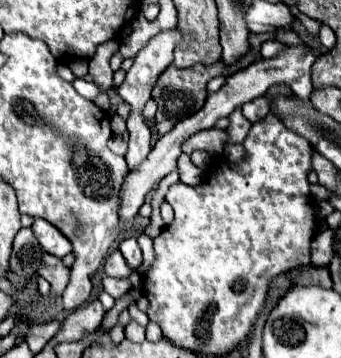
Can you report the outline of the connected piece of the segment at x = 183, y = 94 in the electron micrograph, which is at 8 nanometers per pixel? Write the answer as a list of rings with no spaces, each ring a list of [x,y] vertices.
[[[216,62],[212,66],[204,66],[204,64],[196,64],[192,68],[176,68],[174,64],[170,64],[160,76],[158,76],[158,82],[152,90],[152,98],[154,102],[158,104],[158,112],[156,112],[156,128],[158,128],[158,134],[162,136],[164,132],[172,130],[172,126],[180,120],[180,118],[188,118],[192,116],[196,110],[200,110],[208,98],[208,92],[206,92],[206,84],[208,80],[212,80],[214,76],[220,76],[220,74],[232,74],[232,68],[226,70],[226,66],[222,66],[222,62]]]

